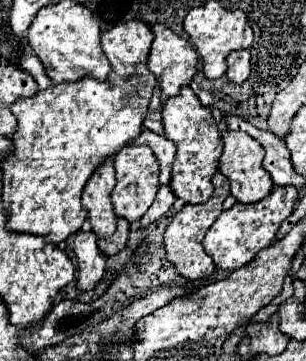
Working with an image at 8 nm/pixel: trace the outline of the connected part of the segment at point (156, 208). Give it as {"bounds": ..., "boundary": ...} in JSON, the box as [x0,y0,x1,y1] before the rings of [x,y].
{"bounds":[141,186,177,228],"boundary":[[[161,186],[159,192],[157,192],[157,196],[155,196],[155,202],[149,208],[149,212],[141,218],[141,226],[145,228],[145,226],[153,224],[155,220],[159,220],[161,216],[165,216],[169,212],[169,208],[173,206],[175,200],[177,200],[177,196],[173,194],[173,190],[169,186]]]}

